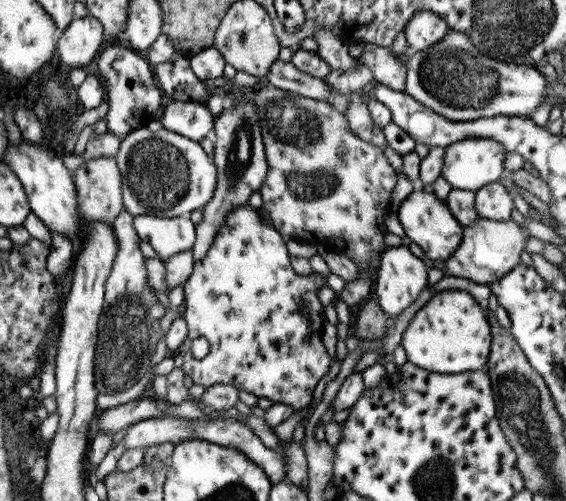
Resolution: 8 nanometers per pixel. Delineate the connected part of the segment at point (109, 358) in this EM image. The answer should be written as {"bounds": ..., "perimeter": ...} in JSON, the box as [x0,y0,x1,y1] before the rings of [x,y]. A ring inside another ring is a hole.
{"bounds":[93,209,164,396],"perimeter":[[[123,209],[110,223],[118,250],[103,286],[104,305],[97,322],[93,368],[93,383],[105,396],[129,390],[143,375],[158,340],[153,323],[164,315],[151,282],[147,282],[145,258],[137,246],[140,239],[133,229],[133,218]]]}

